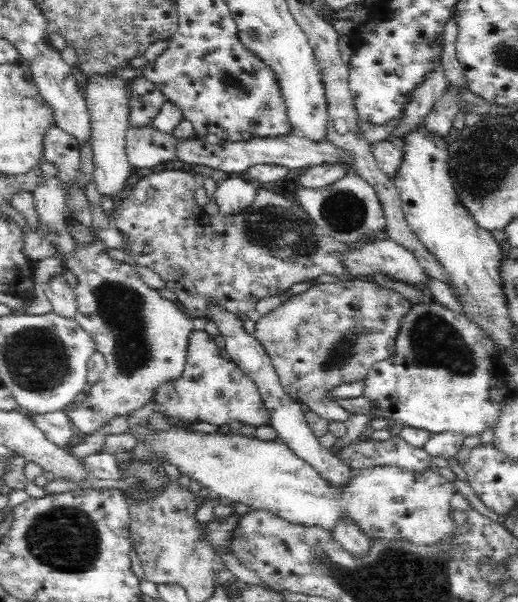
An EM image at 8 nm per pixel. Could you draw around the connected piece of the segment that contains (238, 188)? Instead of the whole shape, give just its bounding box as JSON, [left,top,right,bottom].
[214,175,257,217]

